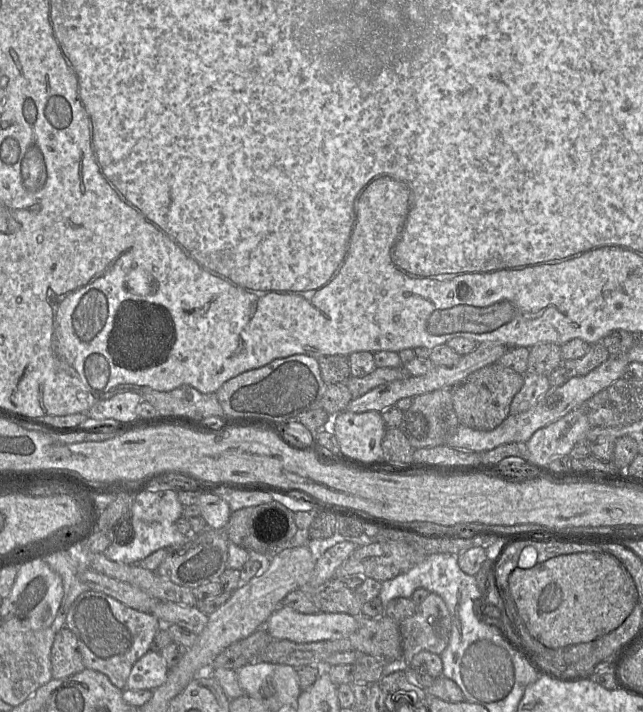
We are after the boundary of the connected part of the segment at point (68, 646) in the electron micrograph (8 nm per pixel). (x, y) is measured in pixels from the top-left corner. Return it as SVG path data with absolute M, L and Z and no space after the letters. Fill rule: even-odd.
M66 626L55 635L51 664L52 679L66 678L85 669L78 640Z

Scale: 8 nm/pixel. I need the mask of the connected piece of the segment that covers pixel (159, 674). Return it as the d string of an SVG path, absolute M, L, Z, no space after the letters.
M148 651L133 665L126 683L128 690L150 690L163 685L169 669L160 653Z

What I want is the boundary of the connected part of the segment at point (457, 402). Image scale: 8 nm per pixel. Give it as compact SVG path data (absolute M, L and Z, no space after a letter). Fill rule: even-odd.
M499 363L481 368L452 387L452 403L461 425L489 431L500 425L510 413L510 404L522 388L524 377Z

